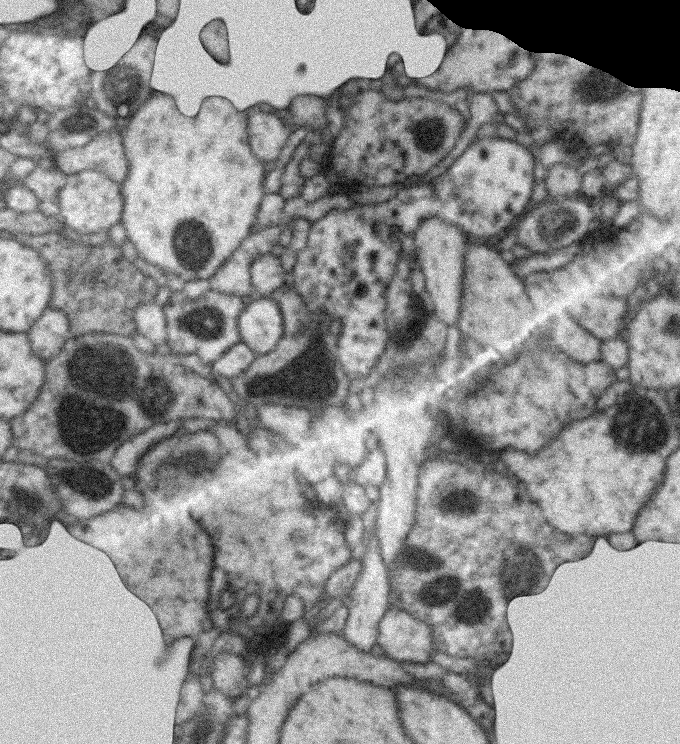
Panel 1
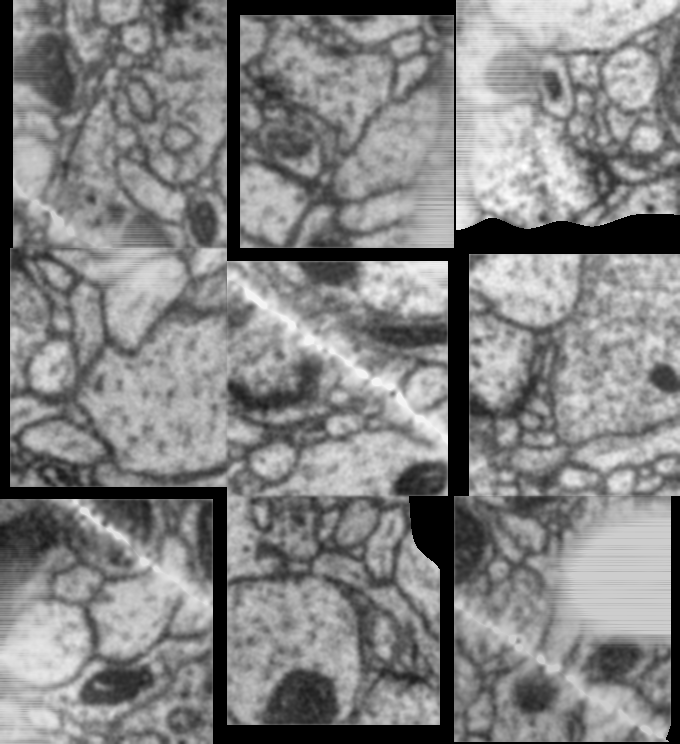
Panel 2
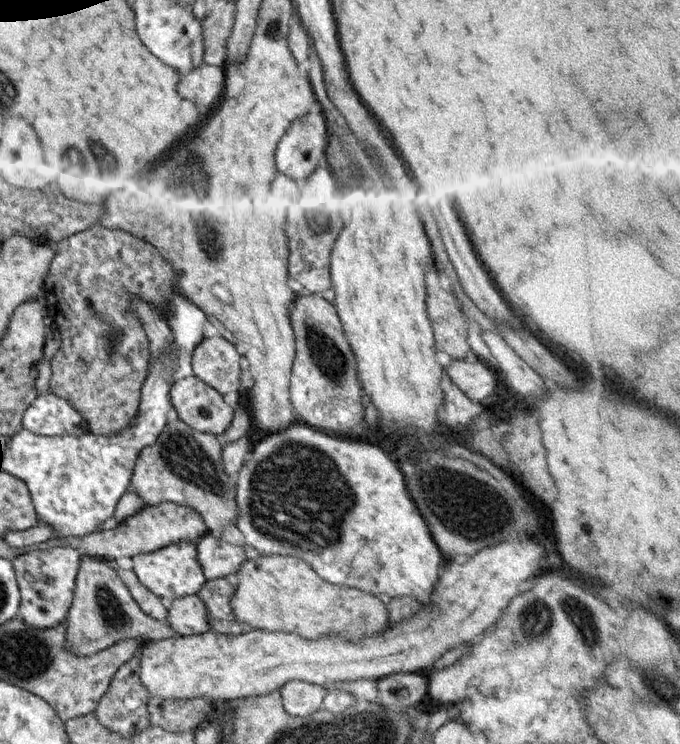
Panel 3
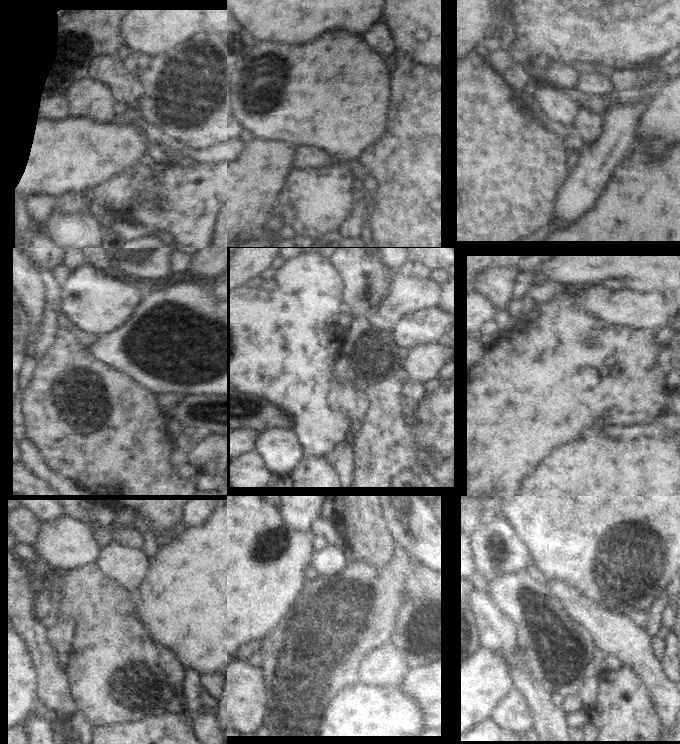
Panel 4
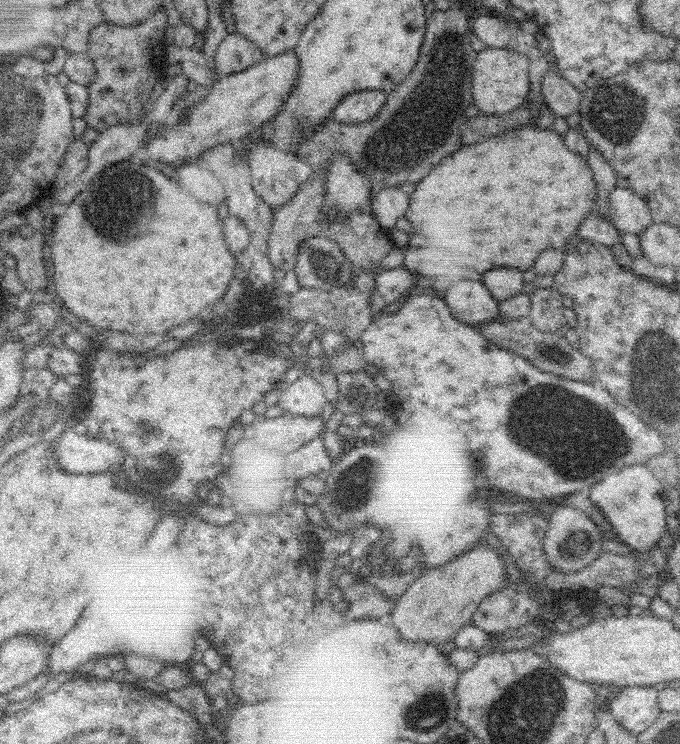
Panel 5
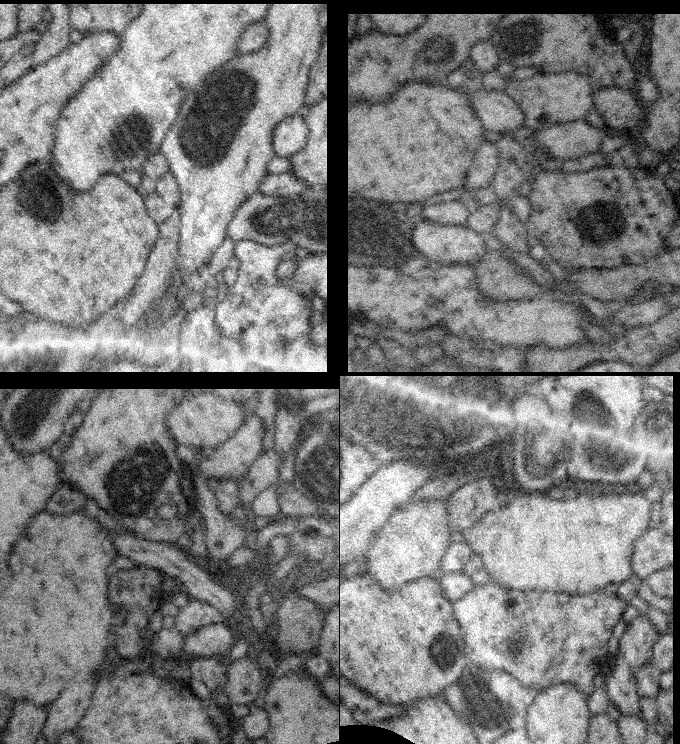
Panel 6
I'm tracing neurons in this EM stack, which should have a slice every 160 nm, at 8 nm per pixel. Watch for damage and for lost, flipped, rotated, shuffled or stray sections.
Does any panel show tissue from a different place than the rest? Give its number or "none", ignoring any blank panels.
3

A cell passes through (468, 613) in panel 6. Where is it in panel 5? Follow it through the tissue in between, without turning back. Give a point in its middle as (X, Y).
(524, 710)

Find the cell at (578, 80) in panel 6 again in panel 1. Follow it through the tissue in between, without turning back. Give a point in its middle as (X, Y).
(266, 134)

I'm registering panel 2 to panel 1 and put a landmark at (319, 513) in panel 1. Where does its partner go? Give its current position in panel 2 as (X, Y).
(185, 27)

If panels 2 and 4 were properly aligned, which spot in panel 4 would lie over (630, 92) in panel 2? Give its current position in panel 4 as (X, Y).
(240, 707)

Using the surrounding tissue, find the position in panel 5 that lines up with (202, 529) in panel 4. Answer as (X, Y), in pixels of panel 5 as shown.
(548, 246)

